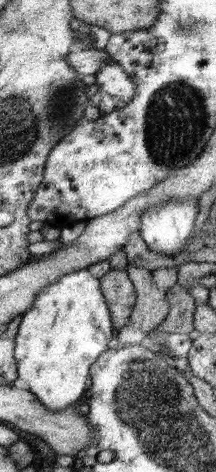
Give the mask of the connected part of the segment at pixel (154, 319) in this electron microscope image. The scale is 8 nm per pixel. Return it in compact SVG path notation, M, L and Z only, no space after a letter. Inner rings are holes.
M128 263L127 270L130 270L130 278L134 278L137 300L130 318L127 318L129 322L114 337L116 347L140 345L150 331L159 328L170 310L166 290L158 288L153 281L155 270L139 268L134 263Z

